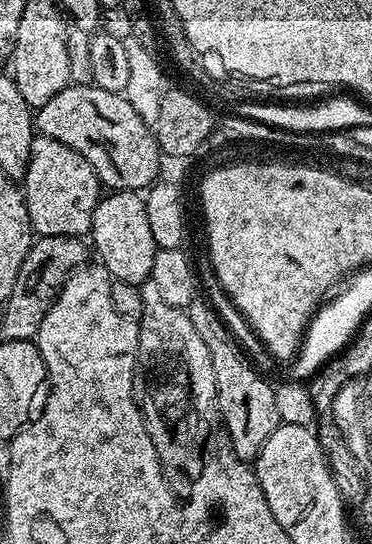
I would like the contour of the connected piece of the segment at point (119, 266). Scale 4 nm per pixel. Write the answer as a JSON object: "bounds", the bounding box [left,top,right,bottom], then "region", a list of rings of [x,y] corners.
{"bounds":[89,190,157,285],"region":[[[111,190],[95,207],[89,240],[93,245],[94,255],[95,252],[99,255],[96,256],[98,263],[107,269],[112,280],[143,285],[151,278],[153,258],[157,249],[153,230],[149,230],[149,218],[145,214],[146,205],[146,199],[138,191]]]}

